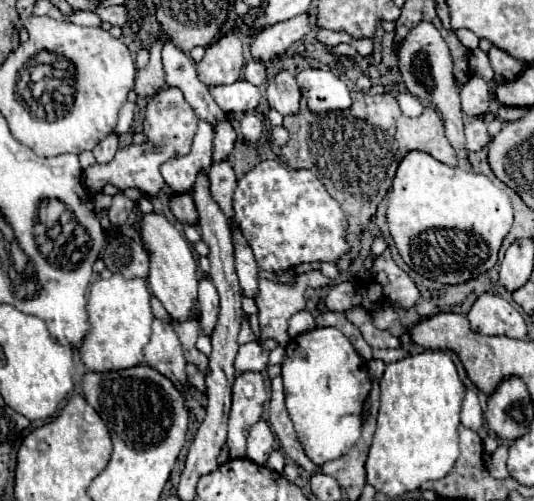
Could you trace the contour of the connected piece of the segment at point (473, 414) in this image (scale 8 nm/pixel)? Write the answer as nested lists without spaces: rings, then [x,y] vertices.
[[[466,389],[466,397],[462,403],[462,425],[472,431],[478,431],[484,425],[482,407],[480,407],[478,394],[474,390]]]

